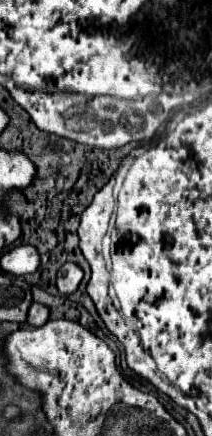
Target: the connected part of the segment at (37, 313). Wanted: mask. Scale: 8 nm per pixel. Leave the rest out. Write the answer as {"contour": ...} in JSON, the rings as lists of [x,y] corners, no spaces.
{"contour":[[[33,302],[31,308],[29,308],[27,322],[31,326],[43,326],[47,320],[49,320],[49,308],[43,306],[43,304],[39,304],[39,302]]]}

